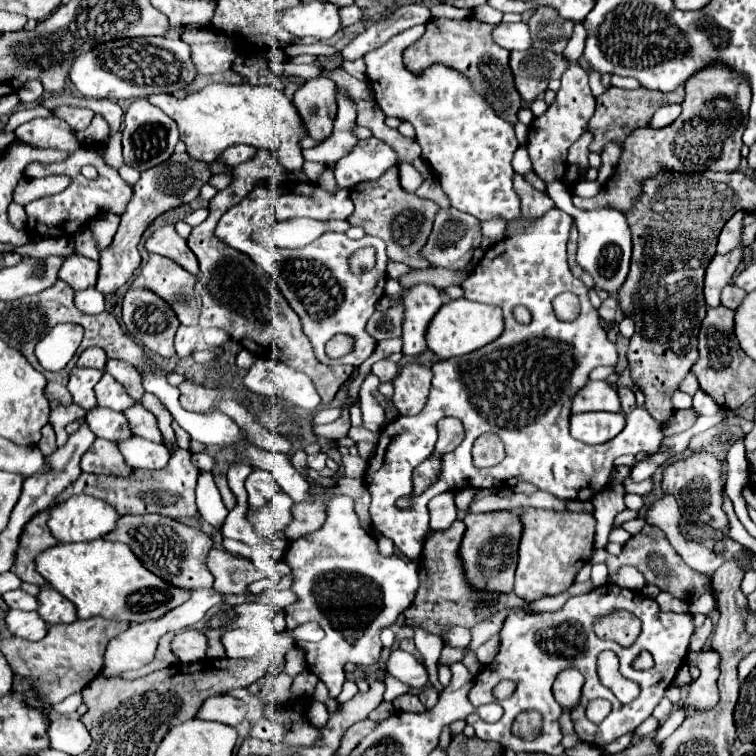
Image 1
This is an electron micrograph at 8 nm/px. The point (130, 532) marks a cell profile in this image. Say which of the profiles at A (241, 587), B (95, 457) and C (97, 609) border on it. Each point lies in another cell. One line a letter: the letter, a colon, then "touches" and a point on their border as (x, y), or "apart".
A: touches (209, 568)
B: apart
C: touches (145, 566)

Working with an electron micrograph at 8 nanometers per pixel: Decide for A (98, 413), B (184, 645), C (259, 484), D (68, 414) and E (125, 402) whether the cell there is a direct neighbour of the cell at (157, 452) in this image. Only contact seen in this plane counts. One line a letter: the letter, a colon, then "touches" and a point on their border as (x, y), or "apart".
A: touches (124, 439)
B: apart
C: apart
D: apart
E: apart

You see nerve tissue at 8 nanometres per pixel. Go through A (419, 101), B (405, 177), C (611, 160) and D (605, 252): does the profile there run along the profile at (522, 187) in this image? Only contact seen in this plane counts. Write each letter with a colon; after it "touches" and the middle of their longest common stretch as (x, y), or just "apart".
A: touches (517, 195)
B: apart
C: apart
D: touches (551, 198)

